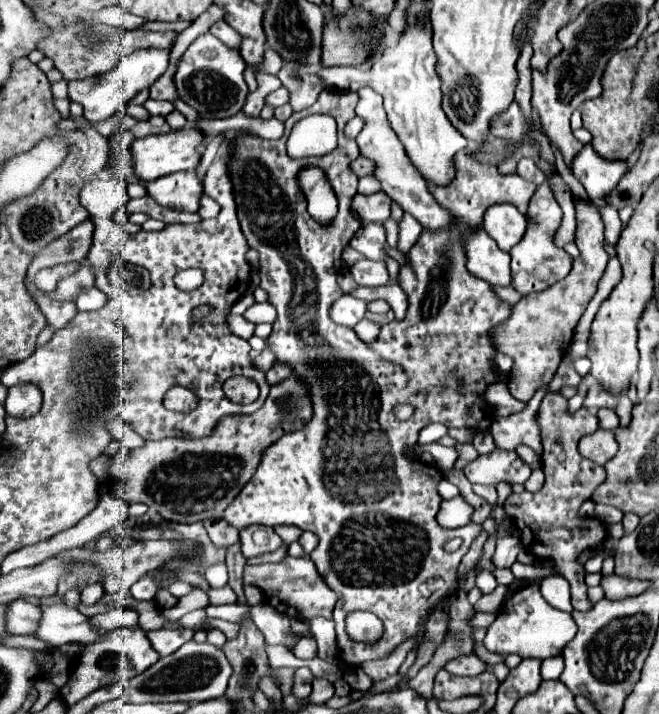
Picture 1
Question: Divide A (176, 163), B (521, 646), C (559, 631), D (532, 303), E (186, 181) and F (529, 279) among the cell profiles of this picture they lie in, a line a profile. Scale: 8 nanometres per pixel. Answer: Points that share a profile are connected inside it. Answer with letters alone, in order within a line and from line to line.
A
B C
D
E
F

